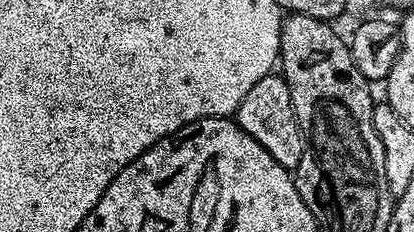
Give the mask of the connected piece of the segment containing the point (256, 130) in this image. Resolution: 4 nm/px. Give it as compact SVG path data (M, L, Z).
M272 72L264 76L264 80L250 89L248 96L240 100L236 121L241 130L248 132L248 136L252 136L252 140L272 156L272 160L279 162L285 170L297 170L306 142L302 139L302 129L292 108L292 92L288 92L288 84L281 73Z

